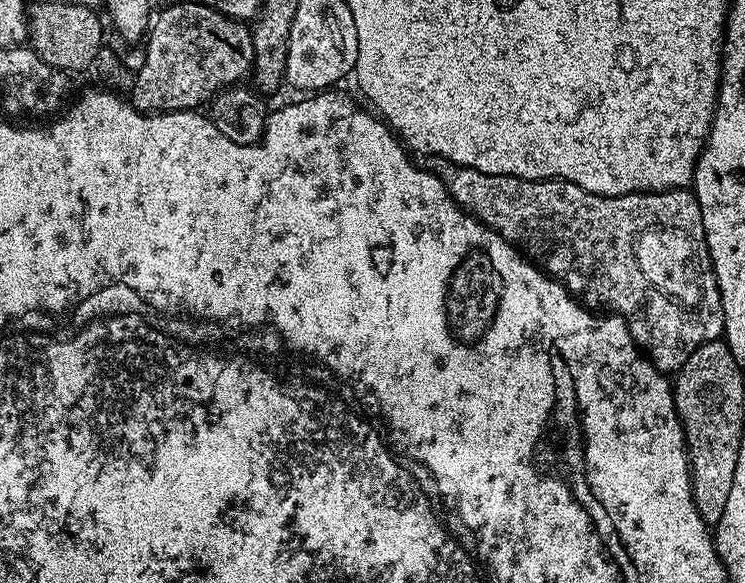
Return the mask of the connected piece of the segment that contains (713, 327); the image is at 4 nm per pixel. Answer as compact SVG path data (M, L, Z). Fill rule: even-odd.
M429 156L427 167L435 170L444 187L465 212L475 216L488 228L492 228L506 242L510 242L523 250L528 259L535 262L554 280L561 281L573 296L579 298L585 305L596 306L596 303L609 304L615 315L628 321L628 329L643 355L647 356L656 369L665 374L675 374L686 362L686 358L698 347L711 340L718 340L724 334L724 303L720 300L720 287L712 269L712 259L706 246L704 227L702 226L702 210L696 201L695 191L688 188L670 188L667 192L631 192L625 196L599 196L593 192L582 190L582 186L571 184L568 180L520 180L516 176L491 176L482 174L473 168L462 168L458 164L450 164L438 156Z

